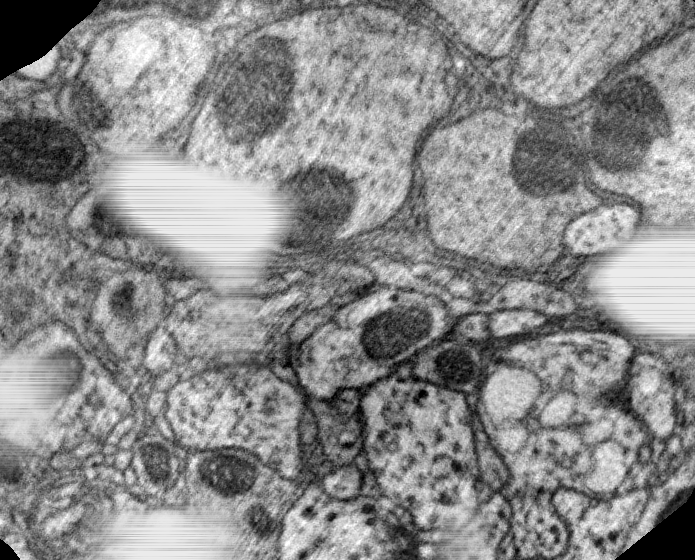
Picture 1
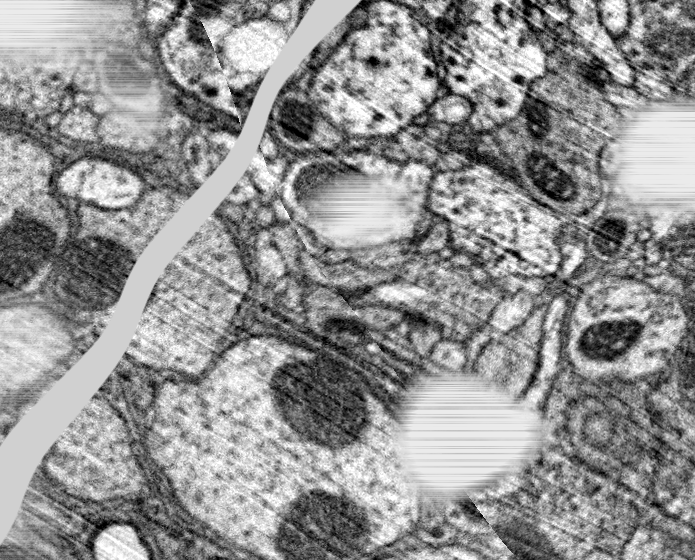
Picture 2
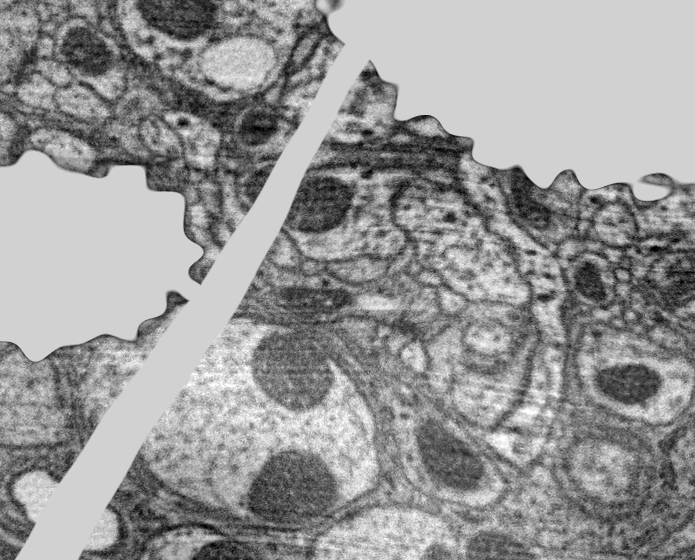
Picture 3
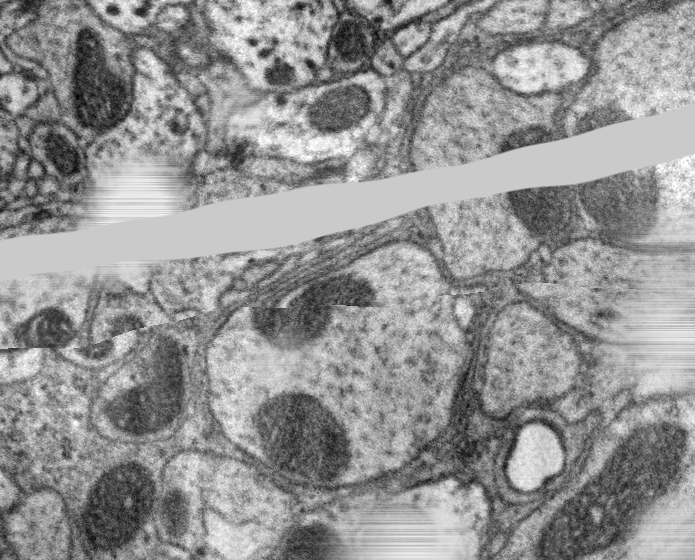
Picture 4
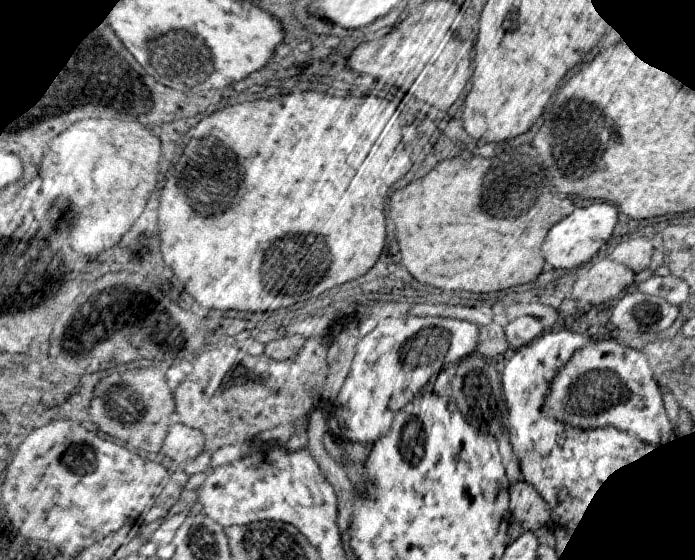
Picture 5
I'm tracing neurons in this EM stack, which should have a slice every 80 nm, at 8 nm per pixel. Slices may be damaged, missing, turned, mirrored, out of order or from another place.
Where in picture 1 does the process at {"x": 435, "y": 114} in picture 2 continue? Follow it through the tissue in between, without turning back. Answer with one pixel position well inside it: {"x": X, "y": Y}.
{"x": 340, "y": 483}

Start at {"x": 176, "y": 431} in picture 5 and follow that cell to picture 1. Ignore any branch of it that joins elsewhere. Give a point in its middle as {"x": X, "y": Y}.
{"x": 158, "y": 355}

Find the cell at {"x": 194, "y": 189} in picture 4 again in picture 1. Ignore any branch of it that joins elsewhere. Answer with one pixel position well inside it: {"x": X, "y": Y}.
{"x": 205, "y": 325}

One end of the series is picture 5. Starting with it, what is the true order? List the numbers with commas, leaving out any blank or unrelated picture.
5, 4, 1, 2, 3

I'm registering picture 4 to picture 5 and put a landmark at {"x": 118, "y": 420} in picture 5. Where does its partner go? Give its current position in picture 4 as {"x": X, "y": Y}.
{"x": 112, "y": 324}

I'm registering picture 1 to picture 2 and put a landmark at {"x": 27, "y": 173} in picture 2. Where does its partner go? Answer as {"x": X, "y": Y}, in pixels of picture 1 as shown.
{"x": 663, "y": 195}

